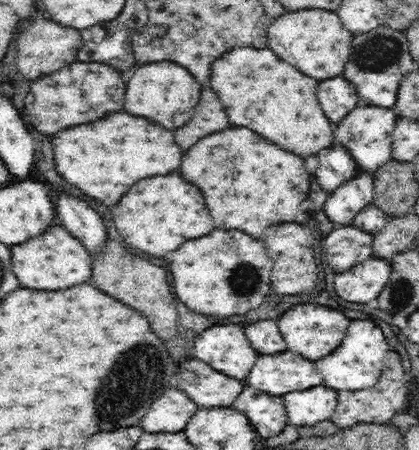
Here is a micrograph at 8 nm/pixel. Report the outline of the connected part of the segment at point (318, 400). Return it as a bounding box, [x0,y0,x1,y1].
[285,387,337,425]

